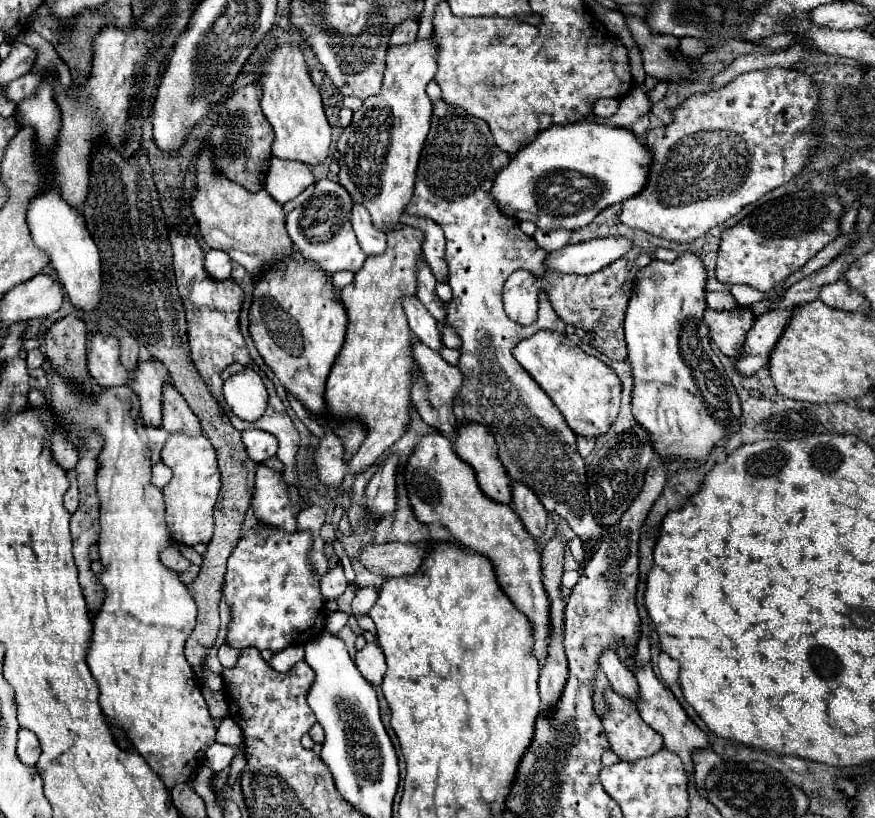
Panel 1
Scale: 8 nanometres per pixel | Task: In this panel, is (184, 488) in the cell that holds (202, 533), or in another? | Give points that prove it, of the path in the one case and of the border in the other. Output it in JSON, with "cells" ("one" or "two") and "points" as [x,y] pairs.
{"cells":"one","points":[[190,511]]}

